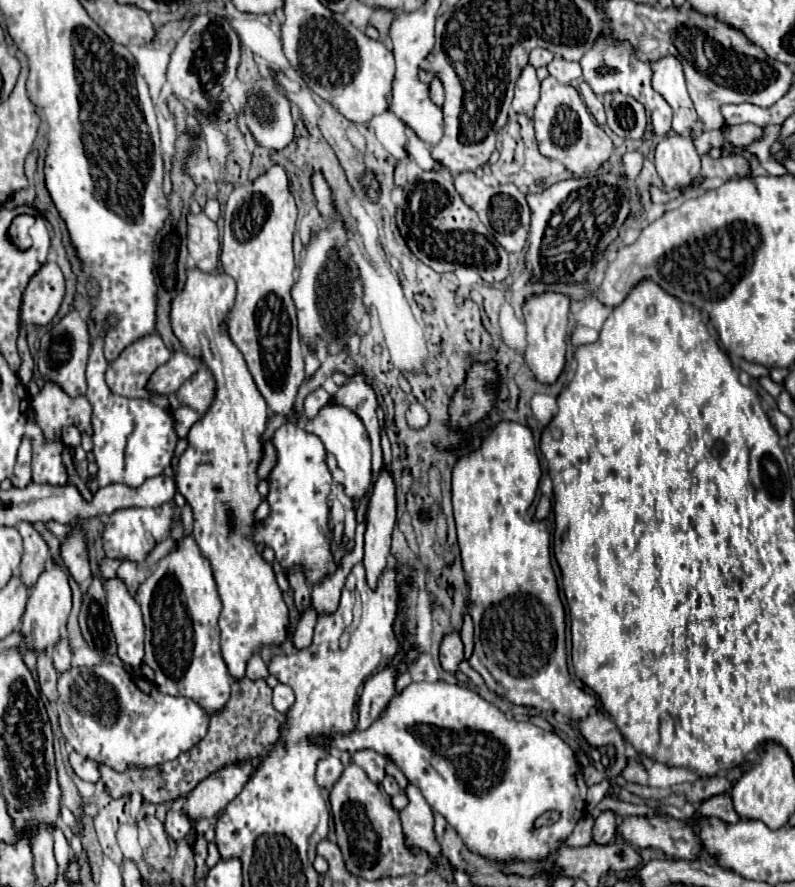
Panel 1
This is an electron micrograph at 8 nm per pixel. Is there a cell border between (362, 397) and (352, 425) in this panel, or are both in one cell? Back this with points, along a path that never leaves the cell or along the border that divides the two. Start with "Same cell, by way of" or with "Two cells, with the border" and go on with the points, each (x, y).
Two cells, with the border (335, 396), (335, 400), (354, 411), (362, 419), (362, 423), (366, 427), (371, 441), (371, 468), (374, 477)

